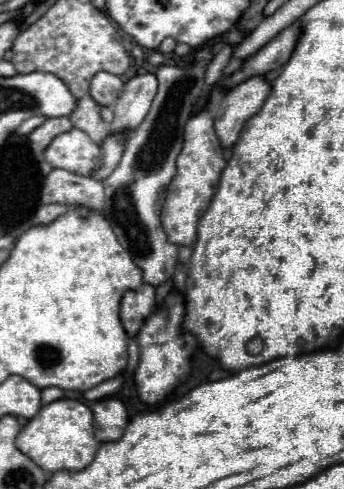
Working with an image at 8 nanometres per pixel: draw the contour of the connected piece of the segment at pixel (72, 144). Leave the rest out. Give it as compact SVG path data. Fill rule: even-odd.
M78 128L62 132L46 148L44 158L52 168L64 168L74 174L88 176L100 164L100 146Z

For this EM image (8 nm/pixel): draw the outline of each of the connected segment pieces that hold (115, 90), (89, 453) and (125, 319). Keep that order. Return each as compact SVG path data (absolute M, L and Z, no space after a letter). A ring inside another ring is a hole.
M98 72L94 78L92 78L92 84L90 84L90 96L100 104L100 106L112 106L120 92L124 88L124 82L122 78L110 74L110 72Z
M62 398L42 406L36 418L28 420L28 424L20 430L16 438L16 446L20 448L20 452L32 458L42 470L58 472L86 468L94 460L100 442L94 436L92 410L80 400Z
M142 284L138 290L128 290L120 302L120 320L130 338L134 338L142 326L142 322L154 310L156 296L154 286Z

